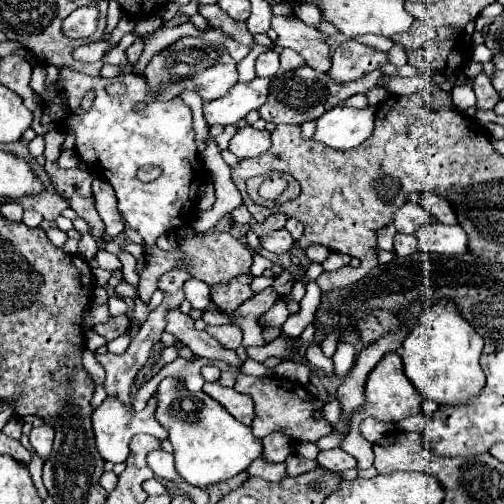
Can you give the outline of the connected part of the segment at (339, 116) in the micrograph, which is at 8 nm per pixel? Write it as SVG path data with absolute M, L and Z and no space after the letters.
M337 105L315 121L313 139L331 149L359 147L373 133L373 109L351 109Z

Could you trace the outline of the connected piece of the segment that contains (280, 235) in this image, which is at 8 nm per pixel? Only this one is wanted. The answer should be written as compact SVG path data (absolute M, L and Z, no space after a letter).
M277 229L261 237L261 247L271 253L287 253L291 245L293 245L293 237L289 235L287 229Z

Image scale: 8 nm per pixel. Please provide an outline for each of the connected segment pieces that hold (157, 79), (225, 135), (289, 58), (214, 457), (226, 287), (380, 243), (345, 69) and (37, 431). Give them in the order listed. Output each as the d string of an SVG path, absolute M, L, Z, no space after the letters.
M181 37L151 57L145 69L145 81L149 81L153 101L169 101L171 97L179 97L185 89L195 89L203 101L213 101L223 97L231 85L237 83L237 63L219 43L209 45L199 37Z
M235 125L225 127L225 131L213 139L213 141L215 141L215 145L217 145L221 151L223 151L223 149L227 149L227 145L229 145L229 141L231 141L233 133L237 133L237 127L235 127Z
M293 49L281 51L281 71L291 71L291 69L297 69L301 65L305 65L305 61L297 51L293 51Z
M165 377L159 383L157 391L157 419L169 431L169 441L173 445L175 467L179 475L197 487L207 487L213 483L227 481L241 471L245 471L259 455L261 441L253 437L251 427L239 423L235 417L227 413L217 401L213 401L203 391L179 391L177 381L173 377Z
M245 273L245 277L235 277L233 281L213 285L209 299L215 303L219 313L233 315L241 303L245 303L247 299L251 299L255 295L255 291L251 291L251 287L249 287L251 281L253 281L253 275Z
M385 225L379 233L377 233L377 247L385 249L385 251L393 251L393 237L395 237L397 229L393 225Z
M343 41L333 53L333 67L329 75L335 81L355 81L369 71L387 63L387 53L379 53L359 41Z
M41 423L39 427L33 427L29 433L31 445L35 447L35 451L39 453L41 459L47 459L51 455L51 447L53 447L53 437L55 437L55 429L49 423Z

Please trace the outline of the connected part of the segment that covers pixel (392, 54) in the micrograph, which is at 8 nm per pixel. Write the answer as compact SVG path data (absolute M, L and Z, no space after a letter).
M394 44L388 52L388 61L398 67L407 64L408 59L402 45Z

